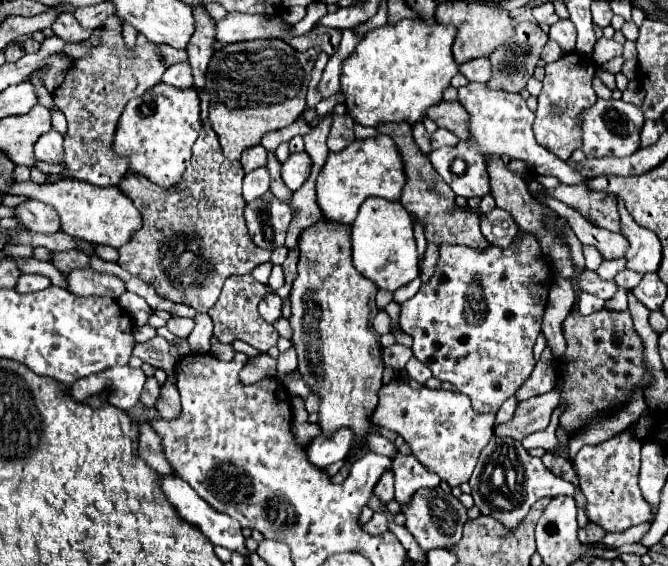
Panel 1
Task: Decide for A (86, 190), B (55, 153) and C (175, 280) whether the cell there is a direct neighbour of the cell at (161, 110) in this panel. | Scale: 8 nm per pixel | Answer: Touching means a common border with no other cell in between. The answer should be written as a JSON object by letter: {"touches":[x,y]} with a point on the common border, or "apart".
{"A":"apart","B":"apart","C":{"touches":[183,172]}}

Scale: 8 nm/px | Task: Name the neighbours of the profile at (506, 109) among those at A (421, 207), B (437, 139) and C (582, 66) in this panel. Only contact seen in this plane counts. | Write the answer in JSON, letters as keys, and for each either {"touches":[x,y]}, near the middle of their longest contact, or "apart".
{"A":{"touches":[440,175]},"B":{"touches":[445,145]},"C":{"touches":[540,143]}}

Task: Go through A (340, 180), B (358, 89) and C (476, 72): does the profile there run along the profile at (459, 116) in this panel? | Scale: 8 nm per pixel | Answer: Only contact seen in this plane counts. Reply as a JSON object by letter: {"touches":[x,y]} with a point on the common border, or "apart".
{"A":"apart","B":{"touches":[431,105]},"C":"apart"}

